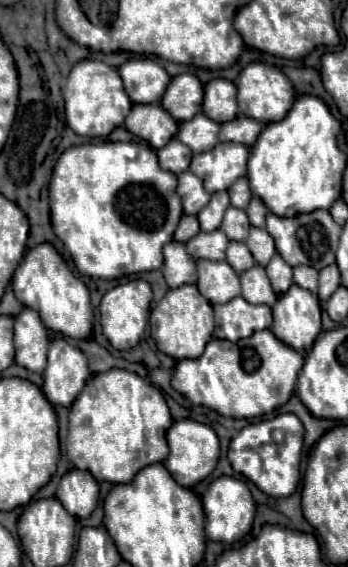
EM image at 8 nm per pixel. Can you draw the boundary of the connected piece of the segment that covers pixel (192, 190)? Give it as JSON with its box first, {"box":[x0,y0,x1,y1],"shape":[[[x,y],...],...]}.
{"box":[177,172,211,214],"shape":[[[183,172],[179,176],[177,194],[183,198],[183,212],[185,214],[197,214],[201,208],[207,206],[211,194],[203,188],[201,178],[197,178],[193,172]]]}

